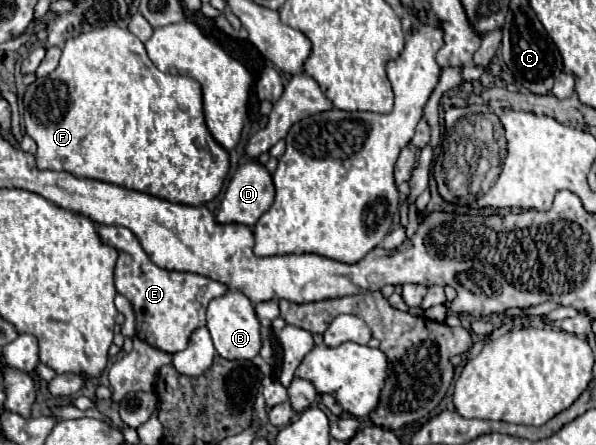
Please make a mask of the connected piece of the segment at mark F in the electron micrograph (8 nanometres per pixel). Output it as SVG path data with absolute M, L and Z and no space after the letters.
M116 25L68 39L60 65L48 77L26 87L24 109L26 133L38 145L38 169L68 171L80 179L96 179L186 205L212 201L228 175L228 151L214 141L204 123L200 83L188 75L158 71L148 59L144 43Z

